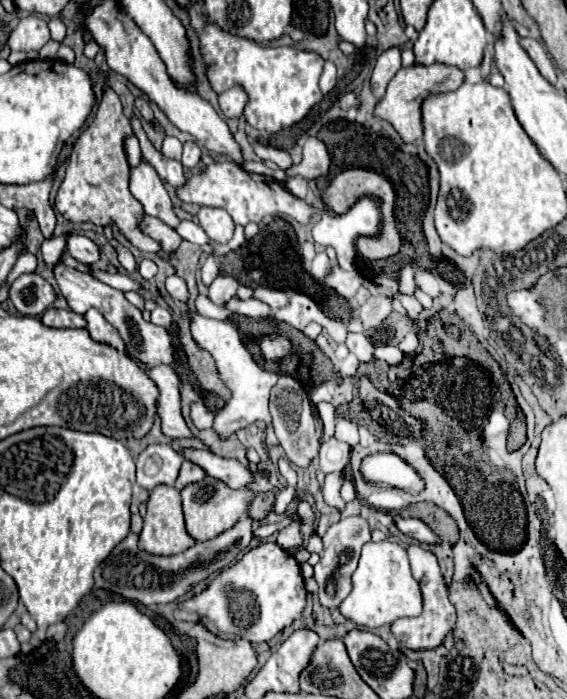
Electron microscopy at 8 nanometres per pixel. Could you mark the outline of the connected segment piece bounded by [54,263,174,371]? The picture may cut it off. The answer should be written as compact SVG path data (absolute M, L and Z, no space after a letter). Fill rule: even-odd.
M56 263L54 267L54 277L56 277L56 283L58 283L58 289L60 293L64 295L68 307L74 311L74 313L80 313L84 315L88 309L98 309L104 319L114 325L120 333L120 337L124 339L126 343L126 353L128 357L132 357L136 363L144 365L148 371L154 369L156 365L170 365L174 369L174 347L172 347L172 335L168 329L160 327L160 325L154 325L150 321L144 321L142 317L142 311L138 307L134 307L122 291L118 289L112 289L110 285L98 281L92 273L86 273L86 271L80 271L80 269L74 269L74 267L68 267L64 263Z

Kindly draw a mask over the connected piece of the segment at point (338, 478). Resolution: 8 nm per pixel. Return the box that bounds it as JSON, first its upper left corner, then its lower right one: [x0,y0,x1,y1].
[322,472,346,511]

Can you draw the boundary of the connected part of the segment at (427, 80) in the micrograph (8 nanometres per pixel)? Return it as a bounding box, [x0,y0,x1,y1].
[374,65,464,143]

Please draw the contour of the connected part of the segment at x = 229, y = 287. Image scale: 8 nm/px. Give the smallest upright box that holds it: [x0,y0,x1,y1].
[208,275,238,305]

